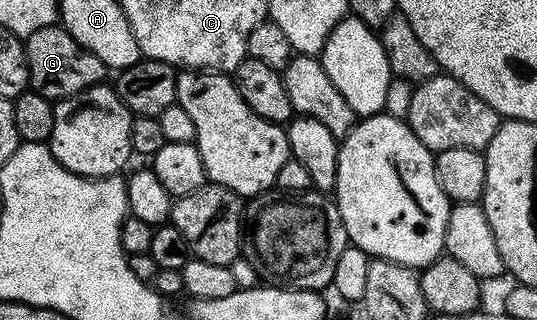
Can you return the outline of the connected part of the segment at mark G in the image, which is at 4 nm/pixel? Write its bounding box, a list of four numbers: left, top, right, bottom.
[24,25,110,101]

